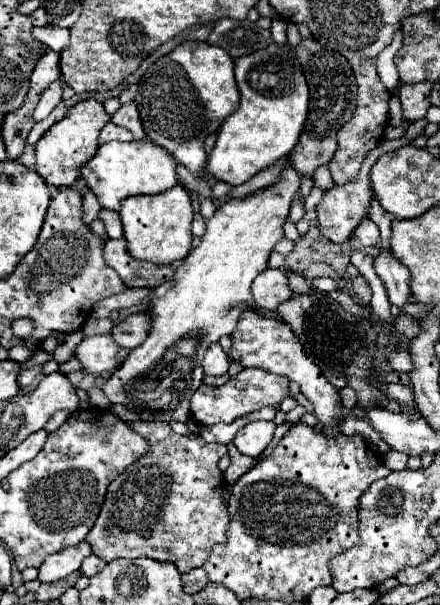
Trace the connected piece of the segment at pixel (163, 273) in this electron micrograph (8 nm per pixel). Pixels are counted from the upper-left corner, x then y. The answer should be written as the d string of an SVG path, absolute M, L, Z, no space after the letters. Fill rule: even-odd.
M108 239L104 245L104 261L112 267L128 287L158 287L172 279L175 269L172 265L158 267L148 261L136 261L128 255L124 239Z

